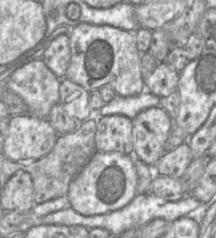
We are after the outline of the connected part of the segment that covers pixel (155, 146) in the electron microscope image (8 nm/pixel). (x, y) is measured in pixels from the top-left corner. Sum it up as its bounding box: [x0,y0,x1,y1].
[132,107,174,167]

